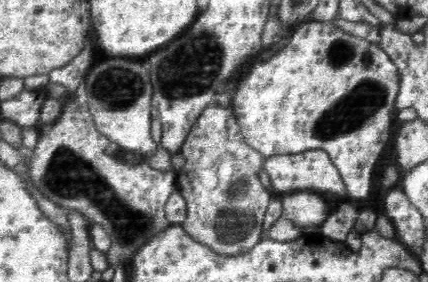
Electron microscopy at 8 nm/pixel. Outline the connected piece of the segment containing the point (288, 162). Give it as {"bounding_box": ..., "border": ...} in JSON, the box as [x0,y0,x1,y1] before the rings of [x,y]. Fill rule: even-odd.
{"bounding_box":[263,149,346,194],"border":[[[322,149],[305,150],[296,154],[283,154],[276,157],[265,157],[263,169],[271,180],[275,192],[292,192],[316,188],[318,192],[336,192],[346,194],[346,183],[343,182],[335,163],[330,162],[329,154]]]}

